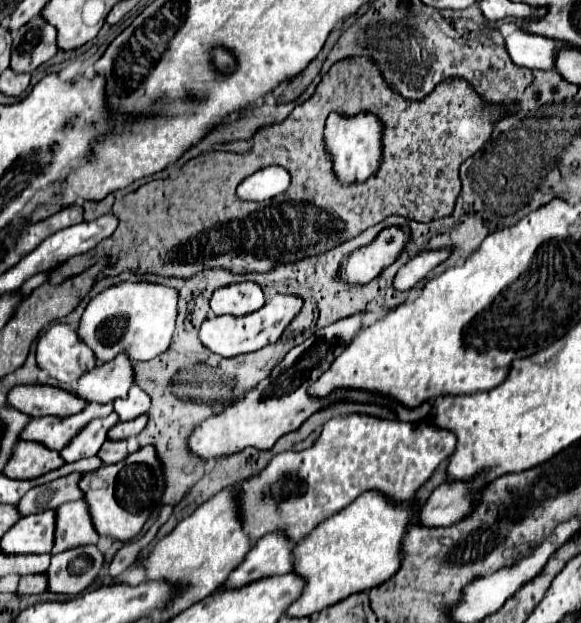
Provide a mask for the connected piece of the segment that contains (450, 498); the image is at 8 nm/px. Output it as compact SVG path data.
M463 483L439 485L423 505L419 513L419 525L423 527L447 527L463 519L469 513L473 499L479 493Z

